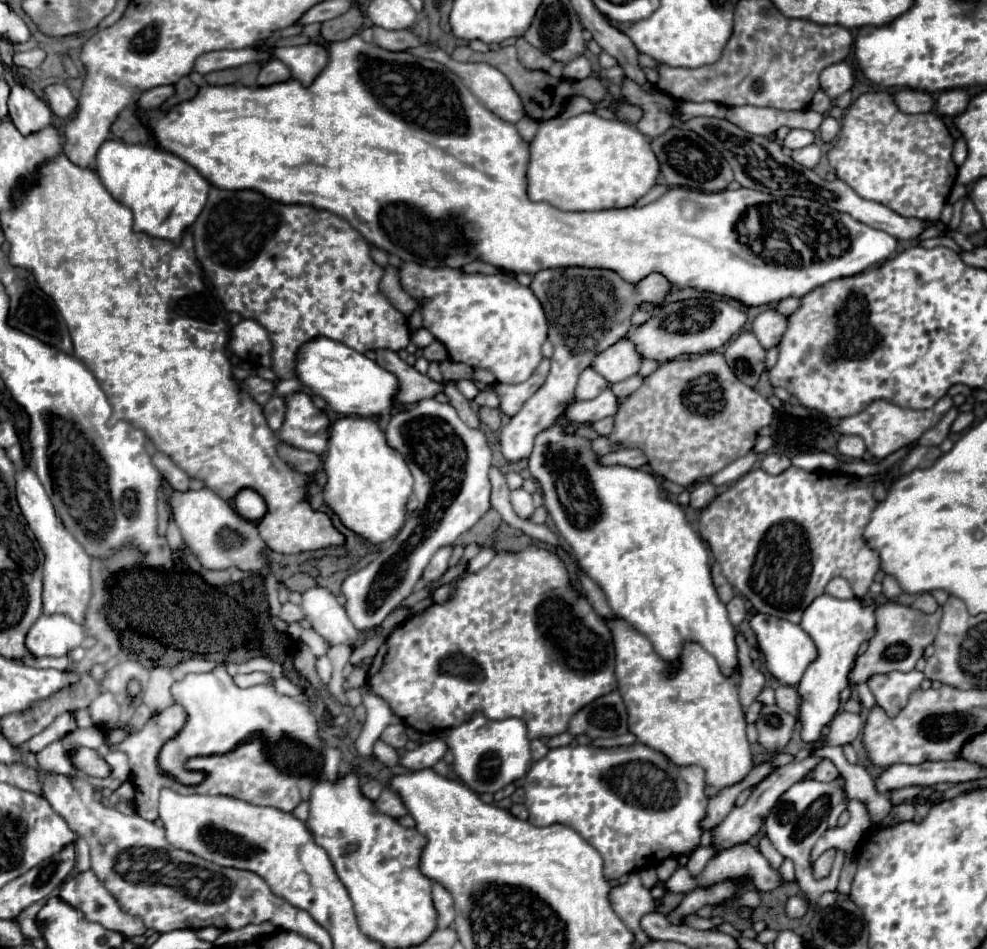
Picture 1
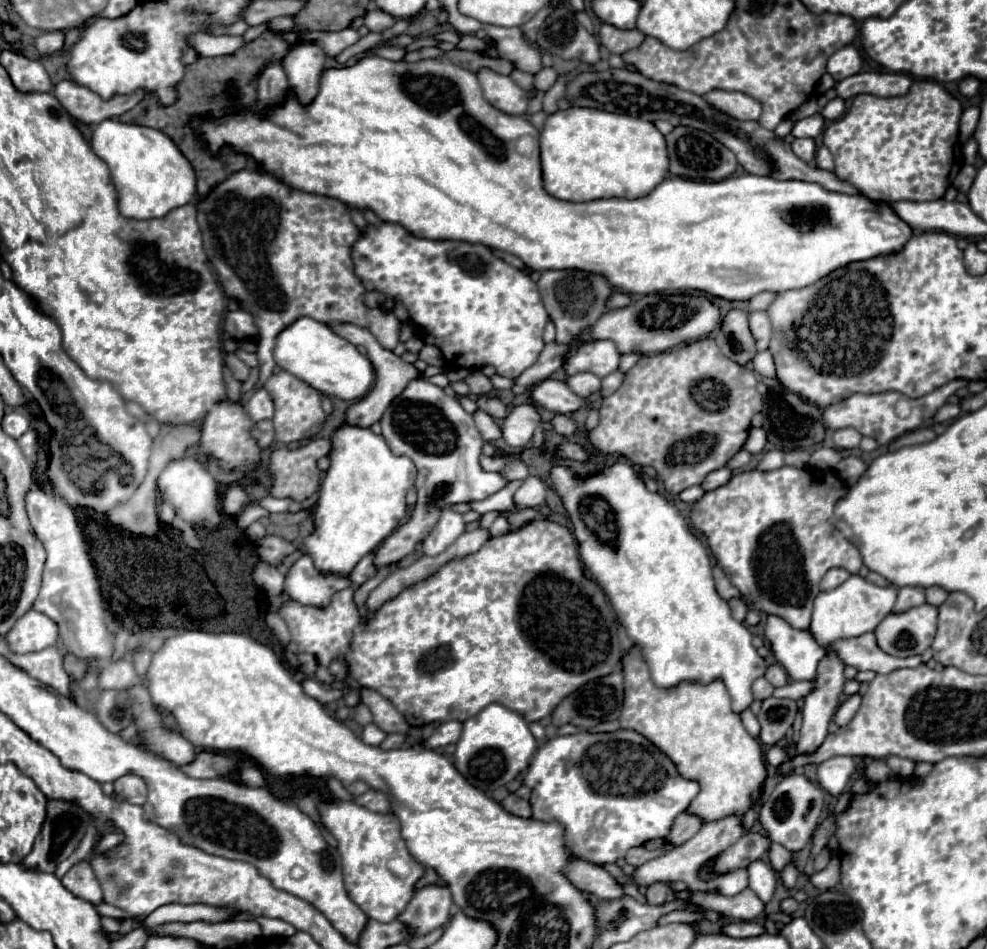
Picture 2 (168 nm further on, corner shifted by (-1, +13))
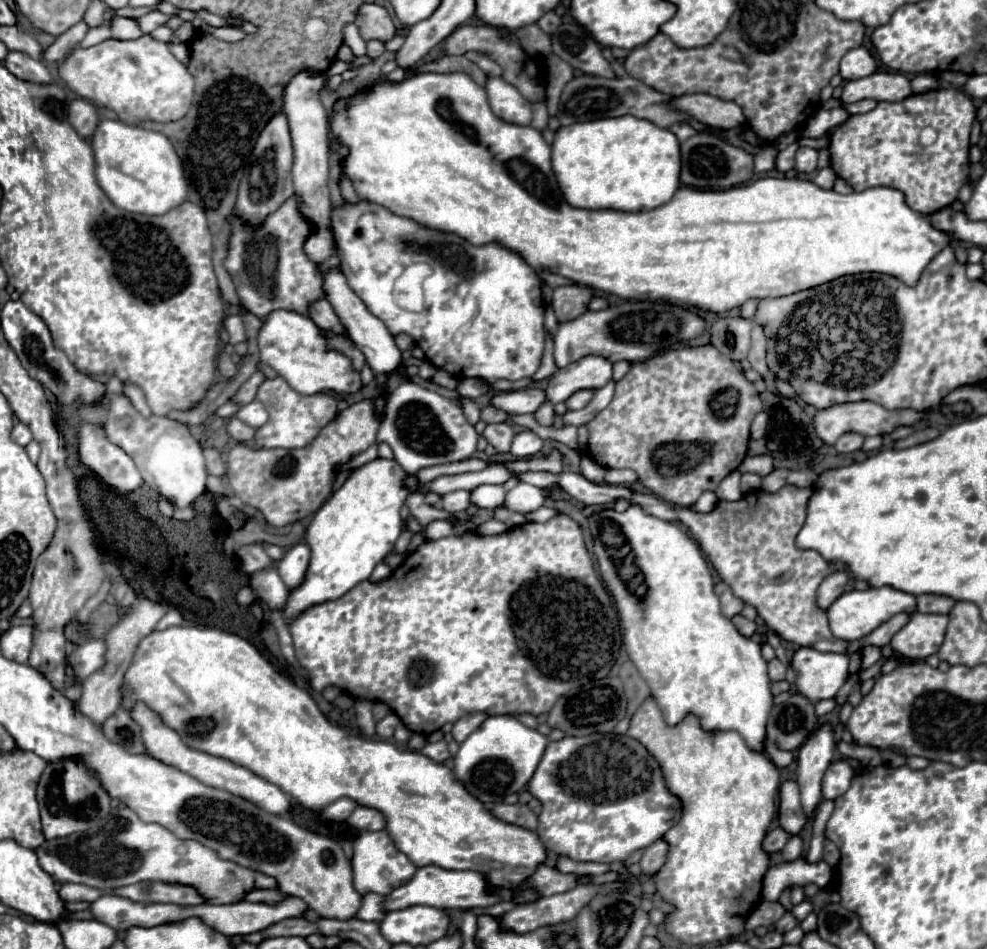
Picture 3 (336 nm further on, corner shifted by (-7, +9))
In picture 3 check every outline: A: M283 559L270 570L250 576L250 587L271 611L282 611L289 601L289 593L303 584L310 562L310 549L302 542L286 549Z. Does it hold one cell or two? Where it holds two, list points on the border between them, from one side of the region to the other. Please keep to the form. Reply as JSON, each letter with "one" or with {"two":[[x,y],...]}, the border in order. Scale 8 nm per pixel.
{"A":{"two":[[277,562],[278,576],[290,590]]}}

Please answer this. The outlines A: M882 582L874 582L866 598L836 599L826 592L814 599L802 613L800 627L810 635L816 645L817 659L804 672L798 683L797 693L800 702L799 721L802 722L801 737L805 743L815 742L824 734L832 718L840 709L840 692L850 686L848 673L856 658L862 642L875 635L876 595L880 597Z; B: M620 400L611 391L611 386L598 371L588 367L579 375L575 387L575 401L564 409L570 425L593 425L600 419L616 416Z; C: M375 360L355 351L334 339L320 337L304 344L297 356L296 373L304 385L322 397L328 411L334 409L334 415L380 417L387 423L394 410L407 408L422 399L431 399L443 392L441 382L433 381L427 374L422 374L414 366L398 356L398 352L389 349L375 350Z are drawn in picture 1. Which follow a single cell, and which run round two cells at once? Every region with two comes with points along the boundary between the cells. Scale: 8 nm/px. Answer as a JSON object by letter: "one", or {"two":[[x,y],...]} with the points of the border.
{"A":"one","B":{"two":[[609,386],[593,398],[575,400]]},"C":{"two":[[375,359],[395,376],[398,382],[397,398],[407,407]]}}

